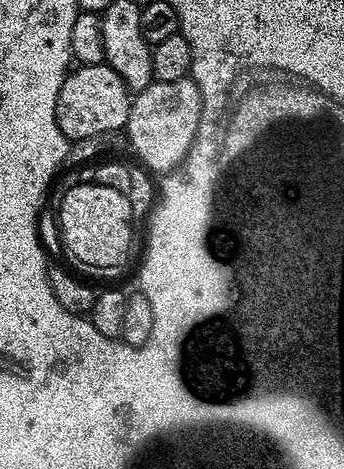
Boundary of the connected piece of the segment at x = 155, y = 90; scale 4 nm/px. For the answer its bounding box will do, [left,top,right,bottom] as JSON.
[125,76,202,175]

